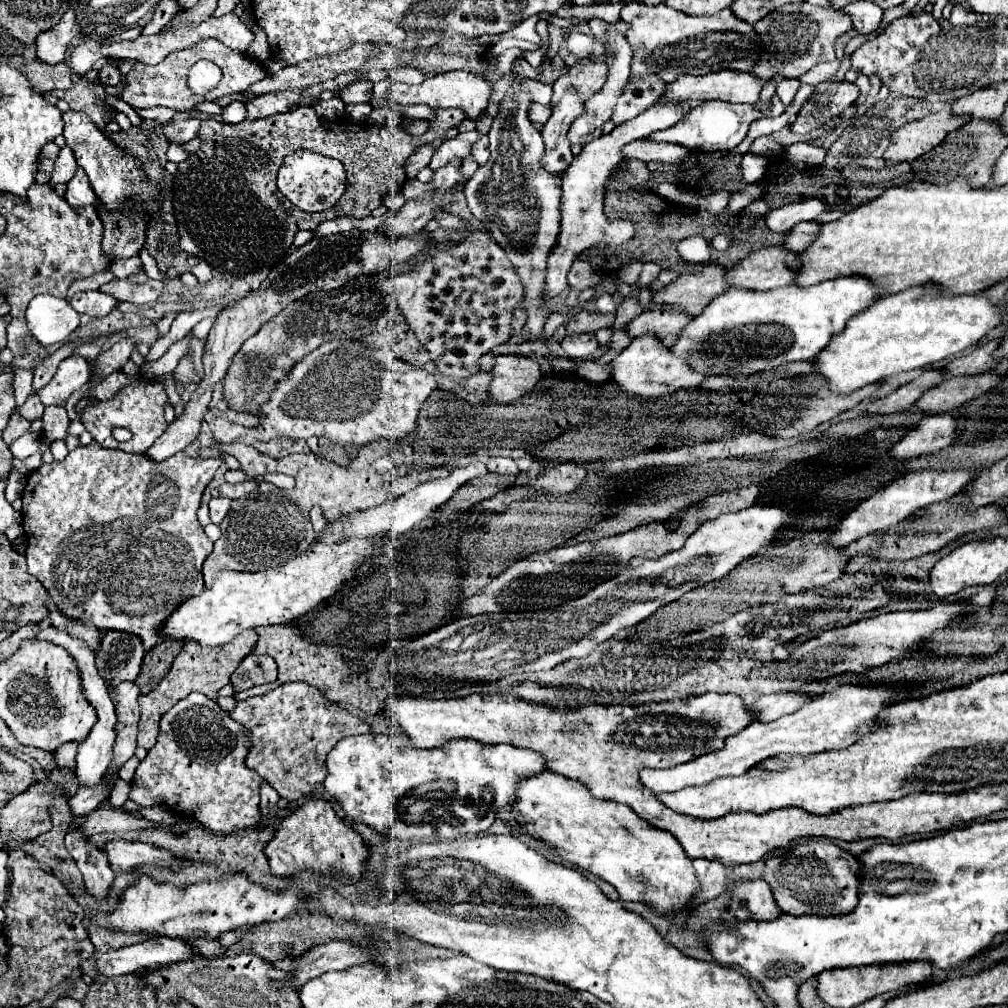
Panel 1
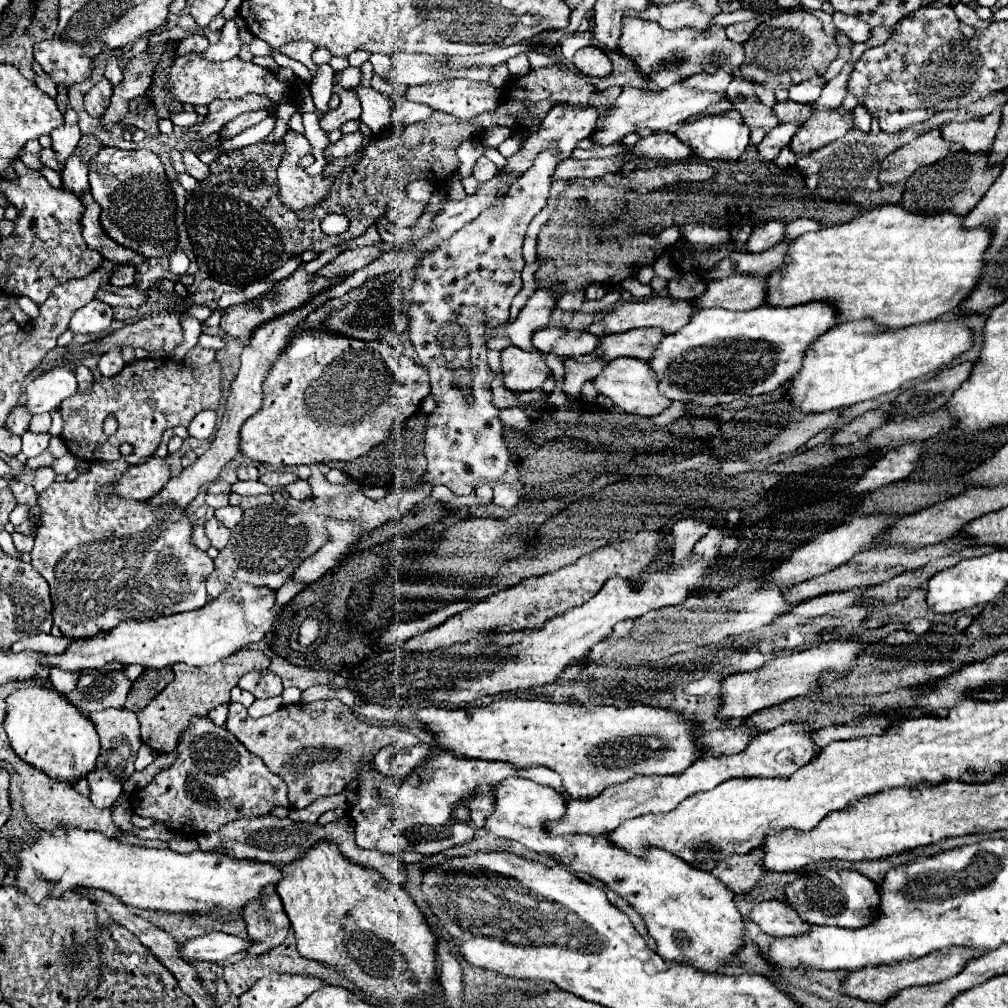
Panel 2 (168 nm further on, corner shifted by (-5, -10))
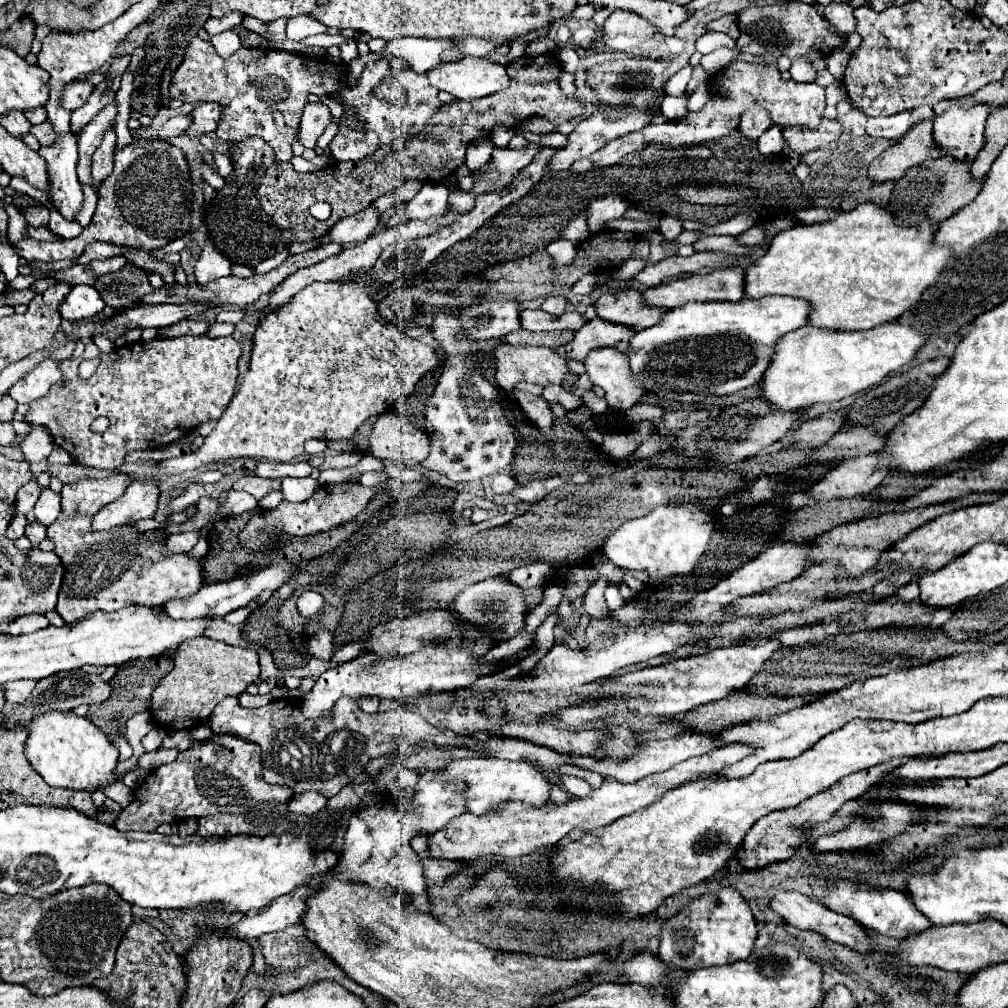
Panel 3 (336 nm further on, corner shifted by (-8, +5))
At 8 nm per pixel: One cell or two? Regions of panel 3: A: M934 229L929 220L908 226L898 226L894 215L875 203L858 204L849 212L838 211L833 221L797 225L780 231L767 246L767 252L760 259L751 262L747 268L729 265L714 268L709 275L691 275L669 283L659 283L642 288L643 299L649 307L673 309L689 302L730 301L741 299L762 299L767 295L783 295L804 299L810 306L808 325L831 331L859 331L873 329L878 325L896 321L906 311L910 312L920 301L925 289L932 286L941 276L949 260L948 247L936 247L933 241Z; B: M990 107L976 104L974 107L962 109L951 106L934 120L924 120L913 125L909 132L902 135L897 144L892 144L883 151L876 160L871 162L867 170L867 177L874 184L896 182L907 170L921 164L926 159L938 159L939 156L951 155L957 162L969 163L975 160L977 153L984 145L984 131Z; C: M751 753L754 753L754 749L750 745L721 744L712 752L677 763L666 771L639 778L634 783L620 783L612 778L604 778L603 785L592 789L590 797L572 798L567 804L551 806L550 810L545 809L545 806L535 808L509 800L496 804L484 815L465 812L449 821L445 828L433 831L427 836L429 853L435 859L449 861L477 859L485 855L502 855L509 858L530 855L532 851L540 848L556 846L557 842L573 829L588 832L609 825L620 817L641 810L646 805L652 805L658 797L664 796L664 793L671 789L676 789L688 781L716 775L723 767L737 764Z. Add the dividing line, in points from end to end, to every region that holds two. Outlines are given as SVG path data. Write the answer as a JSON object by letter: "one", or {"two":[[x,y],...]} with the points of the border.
{"A":{"two":[[744,268],[744,283],[744,297]]},"B":{"two":[[933,120],[932,140],[942,155]]},"C":"one"}

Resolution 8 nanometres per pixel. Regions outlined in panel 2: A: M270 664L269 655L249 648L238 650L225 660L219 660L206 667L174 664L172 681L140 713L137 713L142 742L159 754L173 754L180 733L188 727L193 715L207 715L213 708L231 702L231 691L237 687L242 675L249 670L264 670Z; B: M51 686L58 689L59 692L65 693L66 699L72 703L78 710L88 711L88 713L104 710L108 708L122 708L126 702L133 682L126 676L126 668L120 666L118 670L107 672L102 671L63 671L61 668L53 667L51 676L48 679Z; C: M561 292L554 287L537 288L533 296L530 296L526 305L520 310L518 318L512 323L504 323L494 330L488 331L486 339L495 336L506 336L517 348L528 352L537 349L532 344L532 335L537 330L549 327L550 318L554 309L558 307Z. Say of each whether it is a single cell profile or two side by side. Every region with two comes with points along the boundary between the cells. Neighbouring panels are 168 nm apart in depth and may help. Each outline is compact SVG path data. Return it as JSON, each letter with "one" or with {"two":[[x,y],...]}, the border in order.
{"A":"one","B":{"two":[[83,671],[74,691],[65,693]]},"C":"one"}

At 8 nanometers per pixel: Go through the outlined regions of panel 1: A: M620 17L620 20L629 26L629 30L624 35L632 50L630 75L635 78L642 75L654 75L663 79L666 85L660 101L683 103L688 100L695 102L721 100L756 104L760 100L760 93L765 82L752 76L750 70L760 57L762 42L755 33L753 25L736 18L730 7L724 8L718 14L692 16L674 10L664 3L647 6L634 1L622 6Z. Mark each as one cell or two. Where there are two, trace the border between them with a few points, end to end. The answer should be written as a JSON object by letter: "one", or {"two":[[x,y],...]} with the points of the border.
{"A":{"two":[[749,71],[720,69],[703,74],[685,73],[666,83]]}}

